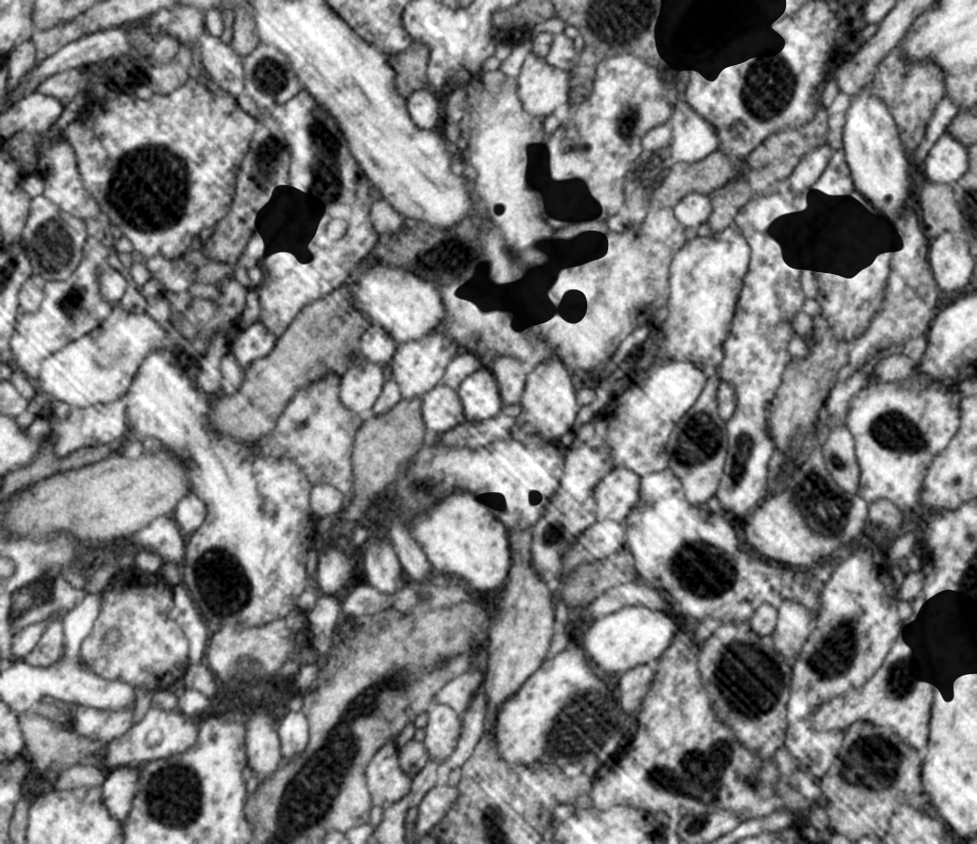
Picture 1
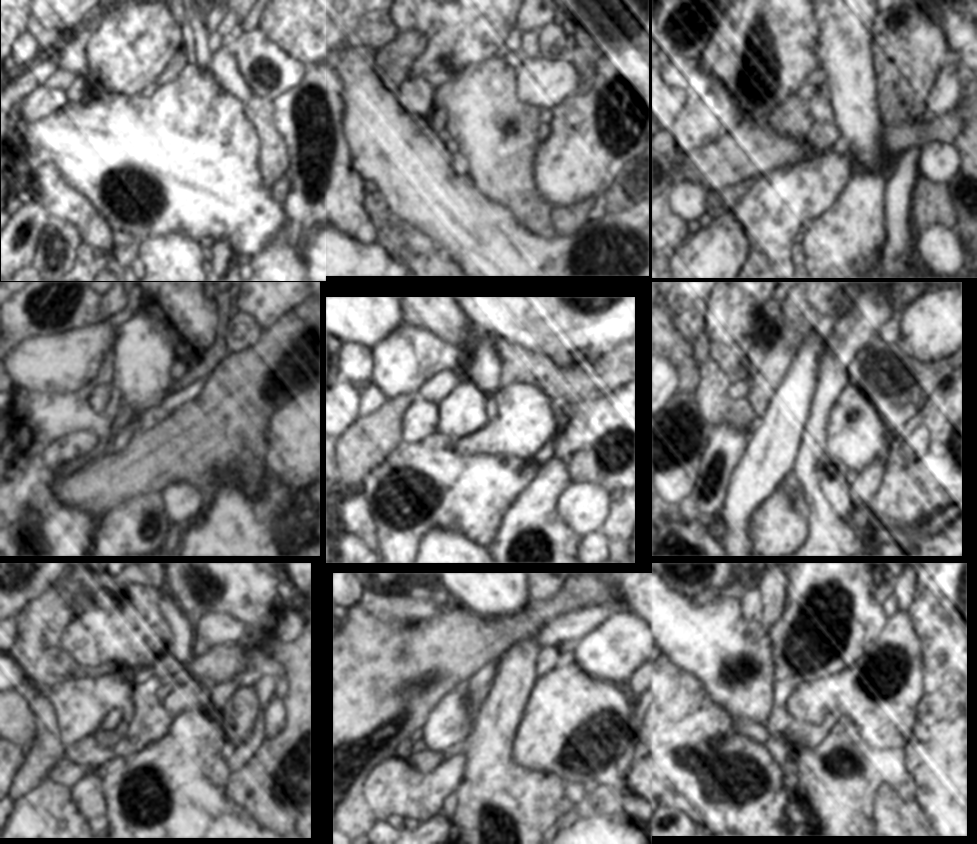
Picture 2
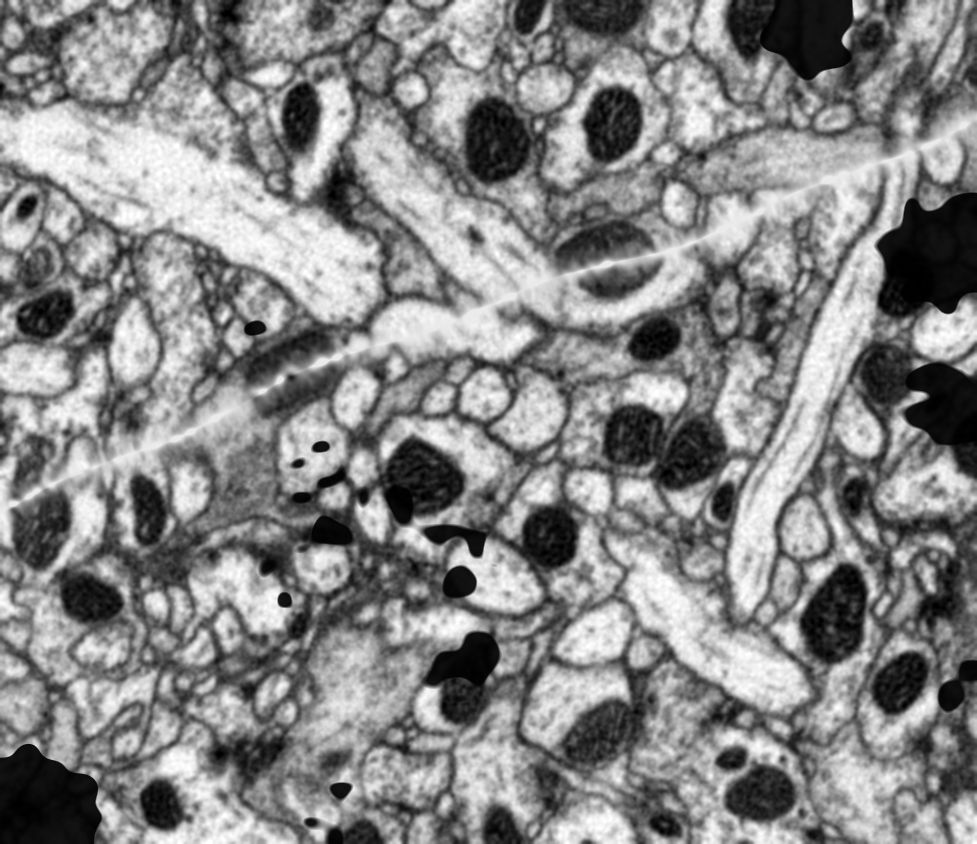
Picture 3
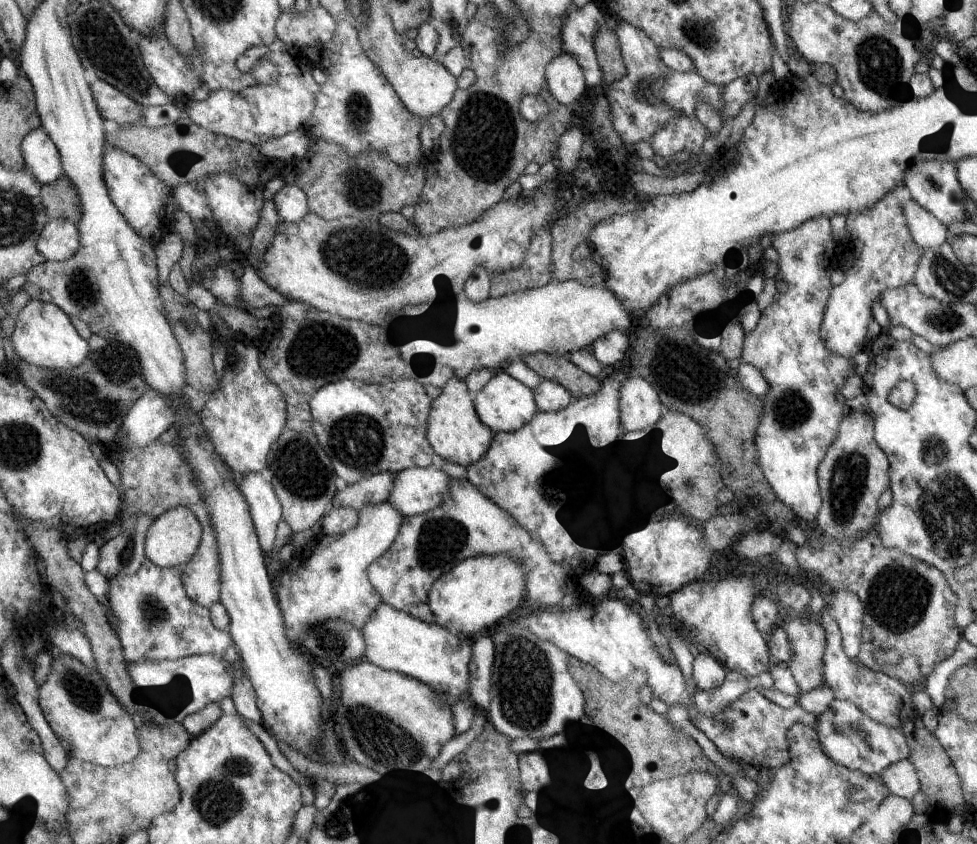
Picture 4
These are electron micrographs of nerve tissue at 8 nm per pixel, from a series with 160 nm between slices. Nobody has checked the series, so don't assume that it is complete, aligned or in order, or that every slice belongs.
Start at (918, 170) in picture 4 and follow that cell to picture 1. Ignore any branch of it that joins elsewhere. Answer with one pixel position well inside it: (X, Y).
(0, 305)

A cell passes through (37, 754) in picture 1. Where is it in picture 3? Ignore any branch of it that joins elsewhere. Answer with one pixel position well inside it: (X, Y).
(26, 707)

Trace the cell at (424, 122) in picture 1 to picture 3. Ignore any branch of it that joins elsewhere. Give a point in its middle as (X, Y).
(411, 91)

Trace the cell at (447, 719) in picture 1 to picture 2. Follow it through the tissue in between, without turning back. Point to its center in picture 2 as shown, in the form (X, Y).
(449, 723)

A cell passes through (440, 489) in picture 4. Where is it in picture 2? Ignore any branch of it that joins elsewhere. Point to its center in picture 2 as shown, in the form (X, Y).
(585, 507)

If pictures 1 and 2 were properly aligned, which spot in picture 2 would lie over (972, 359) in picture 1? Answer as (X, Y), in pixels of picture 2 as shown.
(956, 351)

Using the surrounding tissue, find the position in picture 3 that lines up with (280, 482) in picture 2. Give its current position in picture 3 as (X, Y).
(293, 486)

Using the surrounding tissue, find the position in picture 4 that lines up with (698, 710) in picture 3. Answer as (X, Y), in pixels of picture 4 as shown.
(285, 713)

